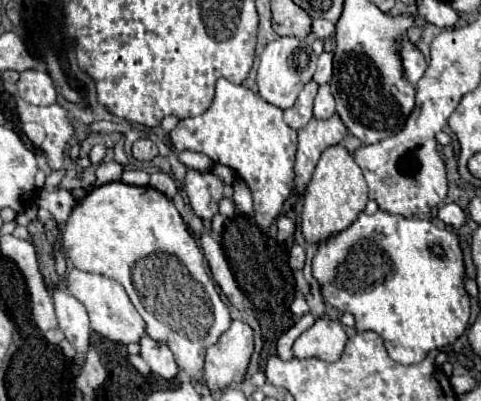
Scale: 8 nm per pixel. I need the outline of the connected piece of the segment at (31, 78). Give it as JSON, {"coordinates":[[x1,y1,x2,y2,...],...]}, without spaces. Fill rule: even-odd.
{"coordinates":[[41,69,23,71,17,87,21,97,31,105,53,105,58,97,51,77,47,75,47,71]]}

